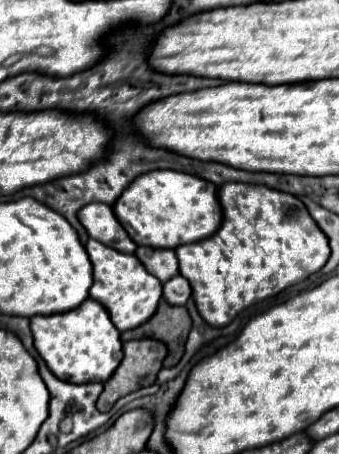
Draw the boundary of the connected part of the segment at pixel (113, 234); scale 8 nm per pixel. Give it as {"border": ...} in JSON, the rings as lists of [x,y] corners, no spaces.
{"border":[[[91,203],[77,213],[81,225],[87,229],[89,237],[101,241],[103,245],[117,249],[121,253],[135,253],[137,245],[127,237],[125,229],[119,225],[113,209],[103,203]]]}

